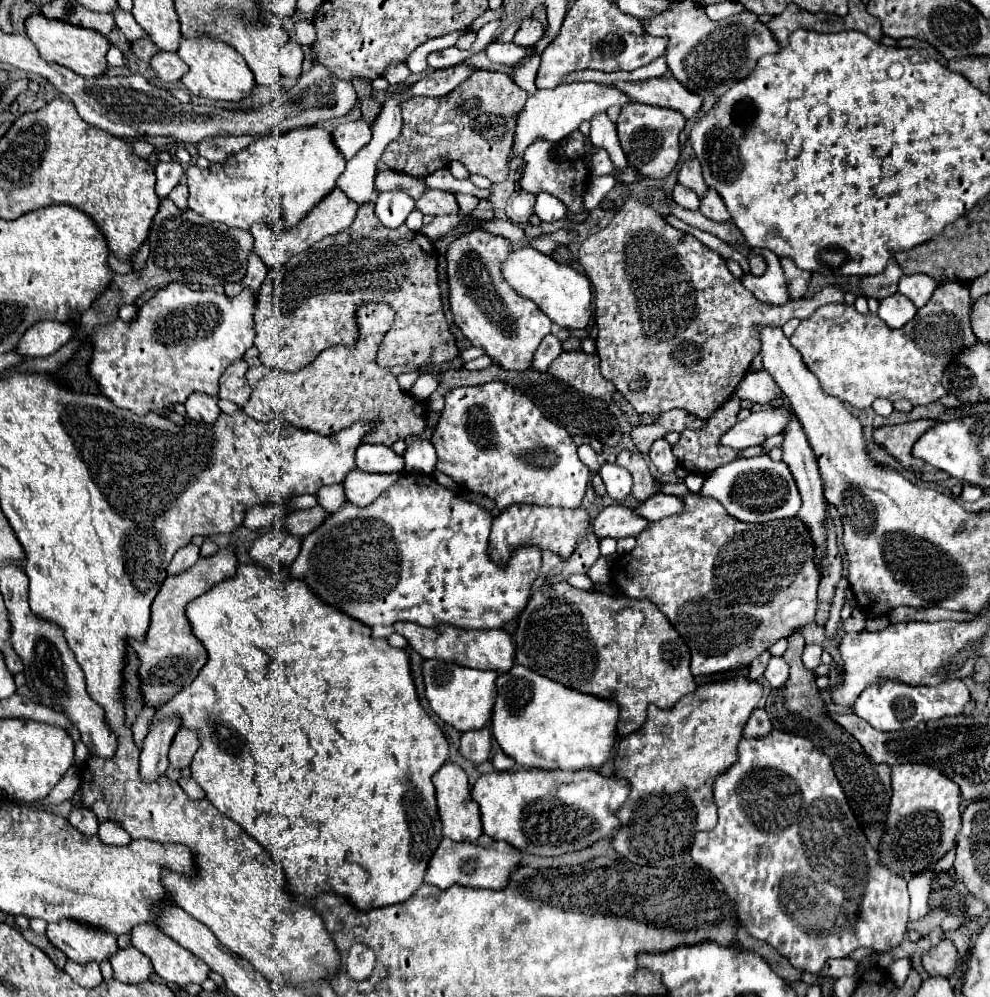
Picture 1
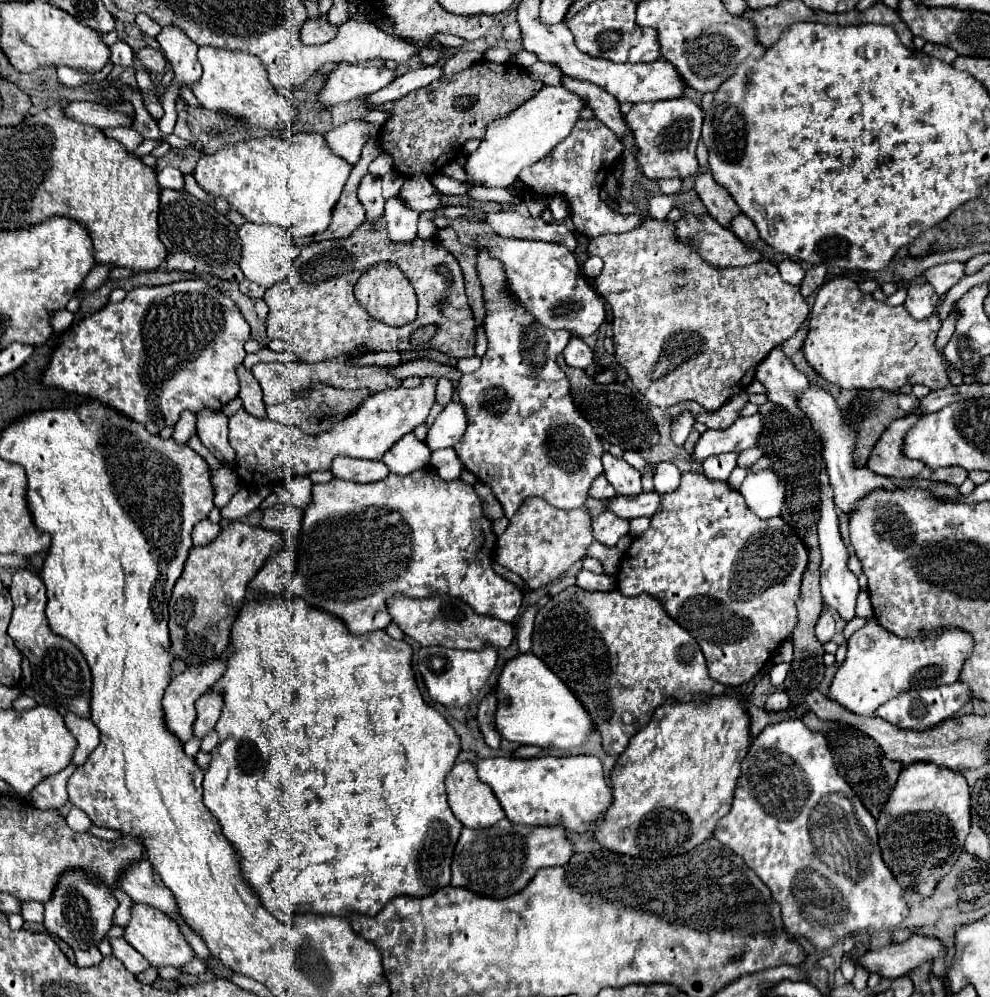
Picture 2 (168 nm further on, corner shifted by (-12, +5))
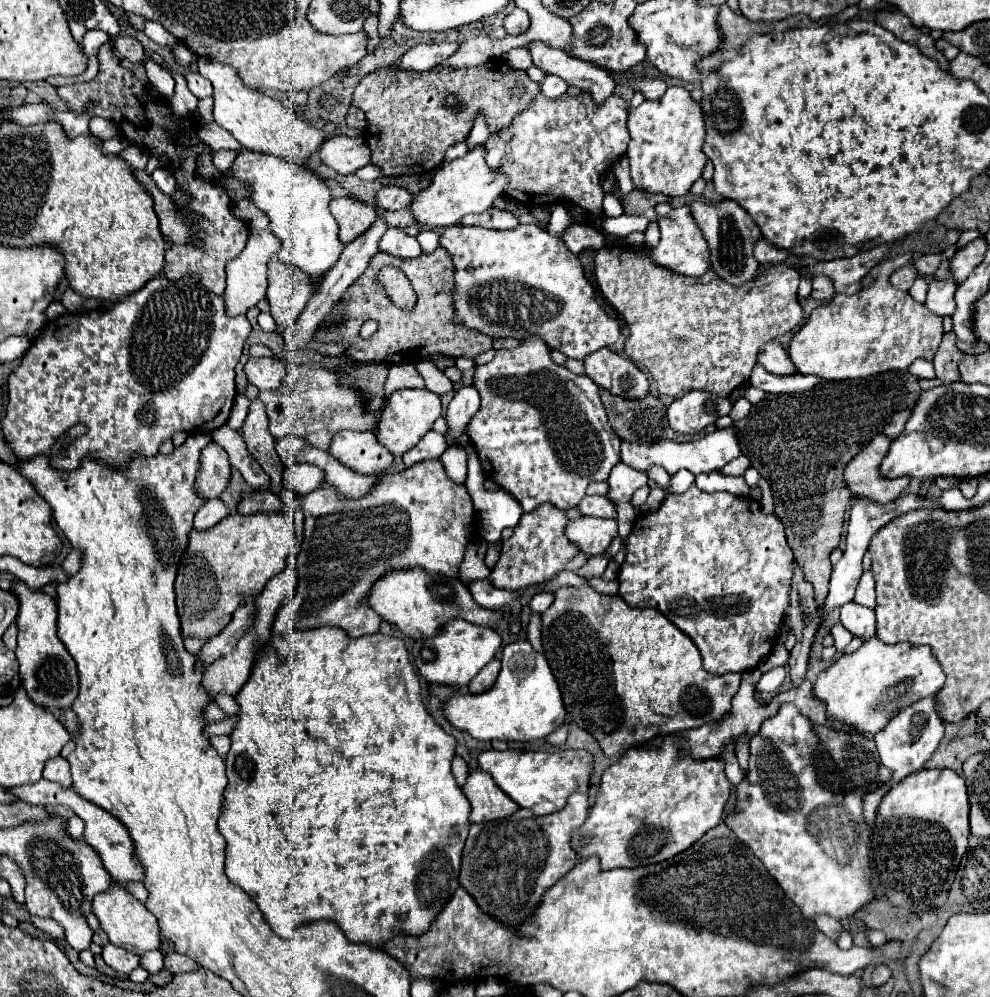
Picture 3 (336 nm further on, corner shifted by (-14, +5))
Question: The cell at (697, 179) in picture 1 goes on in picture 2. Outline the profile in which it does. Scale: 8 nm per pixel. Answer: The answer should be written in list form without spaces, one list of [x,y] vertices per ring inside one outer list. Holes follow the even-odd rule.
[[[711,170],[701,172],[695,178],[695,190],[701,198],[701,202],[707,206],[707,212],[721,224],[729,228],[729,220],[733,218],[733,212],[739,212],[735,200],[731,198],[729,192],[725,192],[723,186],[719,186],[713,176]]]

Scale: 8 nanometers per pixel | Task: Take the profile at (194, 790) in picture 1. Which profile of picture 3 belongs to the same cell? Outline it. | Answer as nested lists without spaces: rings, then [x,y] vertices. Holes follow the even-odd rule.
[[[213,736],[213,738],[211,738],[211,744],[215,746],[217,754],[219,754],[221,758],[225,758],[227,752],[229,752],[229,746],[231,746],[231,738],[229,738],[229,736]]]

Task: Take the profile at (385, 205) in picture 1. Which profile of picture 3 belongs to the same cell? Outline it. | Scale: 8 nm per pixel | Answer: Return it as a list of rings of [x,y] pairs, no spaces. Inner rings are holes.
[[[389,228],[379,240],[379,250],[391,256],[397,256],[401,260],[411,260],[421,254],[417,238],[407,236],[401,228]]]

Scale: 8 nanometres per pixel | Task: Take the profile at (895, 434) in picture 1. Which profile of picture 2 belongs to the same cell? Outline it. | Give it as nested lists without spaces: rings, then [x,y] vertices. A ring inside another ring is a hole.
[[[917,414],[905,416],[901,420],[895,420],[889,424],[889,428],[881,434],[875,448],[871,450],[871,456],[867,460],[867,466],[881,474],[881,476],[895,476],[895,478],[911,478],[917,476],[925,464],[921,460],[911,460],[903,452],[903,440],[905,434],[911,430],[911,426],[917,422]]]

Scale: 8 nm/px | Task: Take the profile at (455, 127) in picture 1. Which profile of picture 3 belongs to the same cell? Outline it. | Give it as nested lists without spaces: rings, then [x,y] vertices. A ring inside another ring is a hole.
[[[501,58],[489,60],[483,66],[471,66],[471,68],[435,66],[427,72],[413,72],[413,70],[403,72],[395,64],[389,64],[361,78],[359,86],[355,88],[355,100],[351,104],[365,112],[365,120],[369,126],[365,138],[367,138],[367,146],[371,148],[371,164],[379,166],[383,176],[403,176],[403,174],[433,172],[443,162],[443,154],[449,146],[467,140],[477,112],[485,114],[489,130],[495,132],[497,128],[509,124],[515,112],[521,112],[527,104],[531,104],[529,98],[535,92],[541,92],[539,84],[535,84],[523,70],[513,70],[511,66],[507,66]],[[515,84],[521,84],[527,92],[523,98],[517,98],[517,106],[513,104],[513,96],[511,96],[511,88]]]

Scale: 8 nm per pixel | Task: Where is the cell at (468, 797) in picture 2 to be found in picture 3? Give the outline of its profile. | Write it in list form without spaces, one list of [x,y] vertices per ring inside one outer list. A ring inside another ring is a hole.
[[[481,770],[469,772],[467,784],[463,786],[465,796],[471,802],[471,822],[489,822],[499,820],[515,814],[519,804],[513,804],[509,796],[491,780],[491,776],[483,774]]]

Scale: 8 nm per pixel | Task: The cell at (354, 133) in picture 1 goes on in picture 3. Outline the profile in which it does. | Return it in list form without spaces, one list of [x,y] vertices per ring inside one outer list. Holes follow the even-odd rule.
[[[335,136],[327,142],[323,142],[319,156],[323,164],[333,168],[339,174],[353,174],[361,166],[369,164],[369,148],[365,144],[365,138],[347,138],[347,136]]]

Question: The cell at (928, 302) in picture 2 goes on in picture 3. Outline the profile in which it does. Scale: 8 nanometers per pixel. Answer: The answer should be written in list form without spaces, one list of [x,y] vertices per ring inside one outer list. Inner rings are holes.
[[[951,278],[933,280],[929,284],[925,306],[939,316],[951,316],[955,310],[955,290],[957,290],[957,284]]]

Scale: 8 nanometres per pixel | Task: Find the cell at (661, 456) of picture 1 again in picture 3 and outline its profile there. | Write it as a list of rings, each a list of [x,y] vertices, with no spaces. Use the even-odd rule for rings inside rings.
[[[691,390],[677,398],[669,410],[669,424],[673,430],[683,434],[697,434],[717,418],[729,414],[733,402],[707,390]]]

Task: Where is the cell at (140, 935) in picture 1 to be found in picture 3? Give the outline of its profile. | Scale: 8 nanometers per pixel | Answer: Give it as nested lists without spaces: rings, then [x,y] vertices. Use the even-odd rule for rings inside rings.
[[[111,884],[105,892],[101,892],[93,898],[91,910],[97,916],[101,928],[105,930],[105,934],[109,936],[111,944],[121,946],[121,948],[125,948],[133,954],[143,954],[147,950],[157,950],[159,948],[161,936],[159,936],[159,926],[155,924],[155,918],[125,888],[119,888],[117,884]]]

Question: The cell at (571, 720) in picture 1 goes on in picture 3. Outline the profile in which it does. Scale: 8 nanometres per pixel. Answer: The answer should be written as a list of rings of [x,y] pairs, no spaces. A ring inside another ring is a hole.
[[[517,640],[505,646],[501,672],[493,688],[471,694],[457,692],[443,704],[445,718],[463,732],[469,732],[475,740],[517,740],[531,742],[549,736],[563,724],[567,712],[563,708],[561,692],[555,684],[553,672],[543,654],[535,652],[527,640]]]

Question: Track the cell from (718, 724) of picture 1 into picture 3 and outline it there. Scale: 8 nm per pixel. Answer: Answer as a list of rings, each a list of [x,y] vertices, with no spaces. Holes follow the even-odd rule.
[[[665,736],[659,748],[629,748],[613,766],[601,776],[601,786],[591,806],[589,818],[581,828],[573,832],[573,848],[579,858],[599,856],[601,870],[611,868],[639,868],[659,864],[677,856],[695,844],[709,828],[723,820],[723,808],[729,800],[731,784],[725,776],[725,764],[719,758],[691,760],[691,756],[679,758],[679,738]]]

